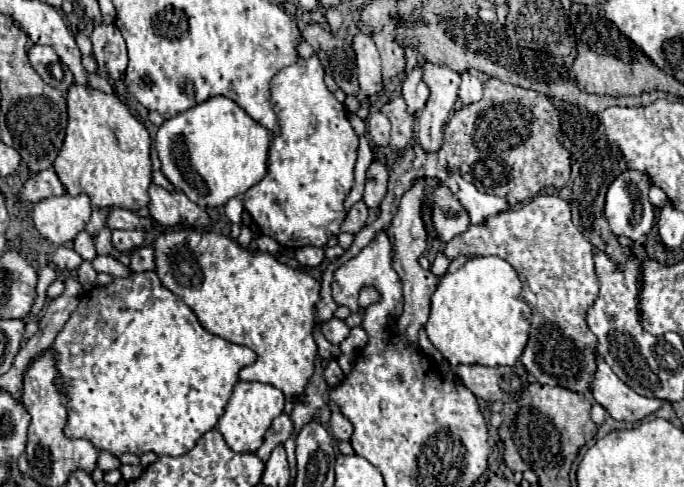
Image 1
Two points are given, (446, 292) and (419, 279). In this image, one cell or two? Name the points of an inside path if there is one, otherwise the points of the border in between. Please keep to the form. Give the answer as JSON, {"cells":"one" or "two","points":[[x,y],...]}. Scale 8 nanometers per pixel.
{"cells":"two","points":[[425,327],[426,322],[430,317],[431,299],[434,295],[434,292],[436,291],[439,279]]}

